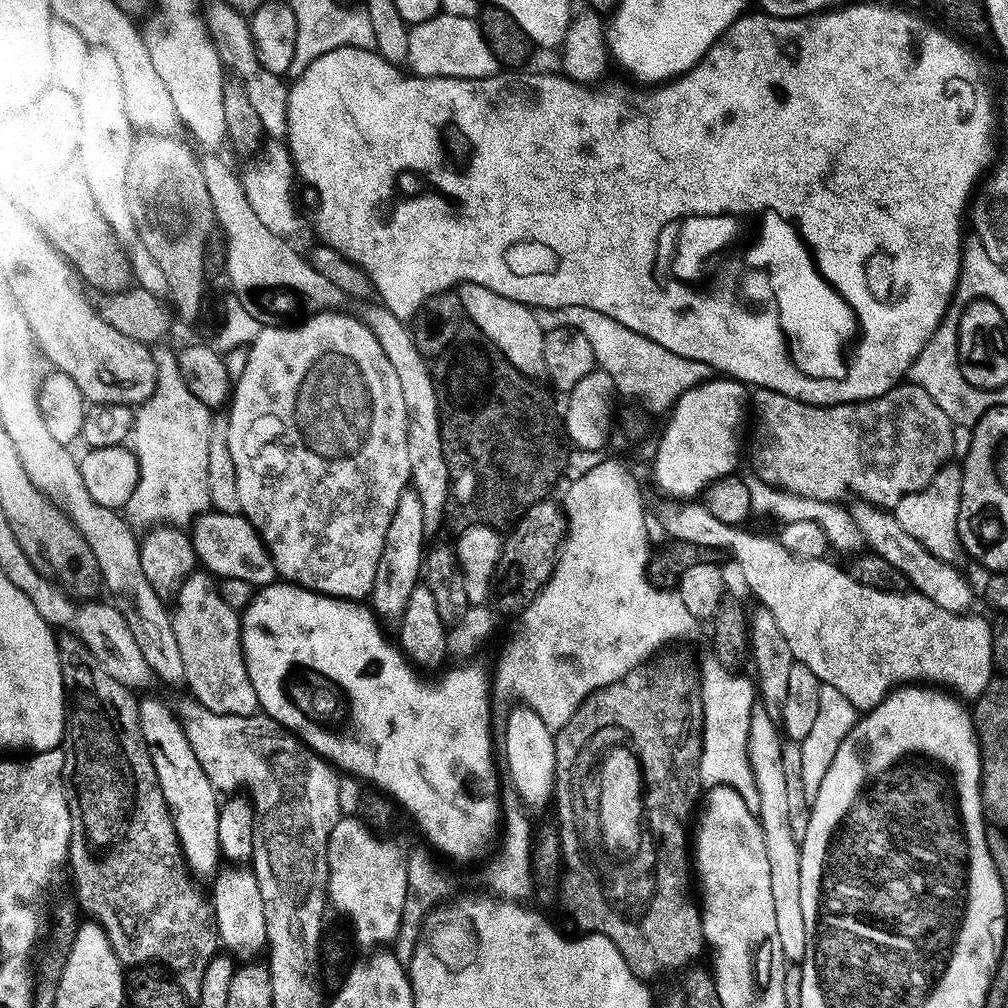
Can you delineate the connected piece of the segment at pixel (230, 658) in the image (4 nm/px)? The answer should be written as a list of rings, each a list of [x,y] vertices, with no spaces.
[[[196,570],[192,575],[188,576],[184,580],[184,584],[180,588],[180,592],[176,594],[174,599],[174,605],[171,609],[171,619],[172,619],[172,628],[174,630],[174,635],[178,640],[178,647],[181,651],[182,656],[182,665],[185,666],[185,678],[184,684],[186,688],[189,688],[191,699],[199,701],[207,710],[212,710],[218,714],[224,715],[254,715],[258,712],[258,705],[256,702],[256,695],[254,694],[254,686],[250,682],[250,674],[246,670],[246,662],[244,661],[244,651],[242,650],[242,642],[240,641],[240,618],[238,612],[232,609],[230,606],[223,601],[223,596],[220,593],[217,581],[213,579],[208,572],[204,570]]]

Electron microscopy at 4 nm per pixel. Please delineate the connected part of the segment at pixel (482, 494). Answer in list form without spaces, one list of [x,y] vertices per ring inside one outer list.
[[[468,326],[457,335],[454,343],[444,353],[440,369],[437,367],[434,372],[436,382],[436,397],[440,407],[440,433],[442,434],[442,450],[448,463],[450,473],[450,512],[464,519],[465,525],[477,524],[478,526],[490,526],[497,530],[504,530],[513,522],[523,516],[525,510],[534,506],[540,500],[545,499],[544,487],[552,484],[564,472],[564,444],[566,445],[565,429],[562,427],[562,416],[552,405],[552,400],[539,388],[537,381],[531,376],[523,376],[515,366],[498,350],[498,346],[480,333],[477,328]]]

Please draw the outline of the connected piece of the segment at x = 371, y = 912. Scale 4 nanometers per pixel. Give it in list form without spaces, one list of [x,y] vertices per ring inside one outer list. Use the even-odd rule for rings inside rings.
[[[356,814],[341,815],[340,820],[332,828],[330,834],[330,842],[328,843],[328,891],[326,893],[326,900],[329,905],[332,904],[341,912],[342,915],[348,919],[348,924],[352,927],[352,932],[356,935],[356,940],[360,944],[376,944],[372,946],[388,946],[392,939],[402,931],[403,920],[403,904],[408,901],[410,895],[407,886],[407,866],[405,864],[405,853],[400,853],[400,848],[392,840],[383,840],[383,835],[377,834],[371,827],[368,826],[360,817]]]

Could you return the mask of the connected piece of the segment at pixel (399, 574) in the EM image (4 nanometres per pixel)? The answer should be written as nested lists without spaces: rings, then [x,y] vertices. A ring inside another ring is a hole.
[[[409,486],[404,489],[402,498],[398,498],[398,510],[394,510],[394,518],[390,518],[390,526],[386,530],[386,538],[382,546],[382,558],[378,558],[378,570],[374,574],[374,586],[370,593],[370,607],[381,621],[399,621],[400,615],[406,610],[406,602],[410,602],[410,594],[422,580],[424,553],[426,551],[426,533],[422,522],[422,502],[418,502],[418,492]]]

